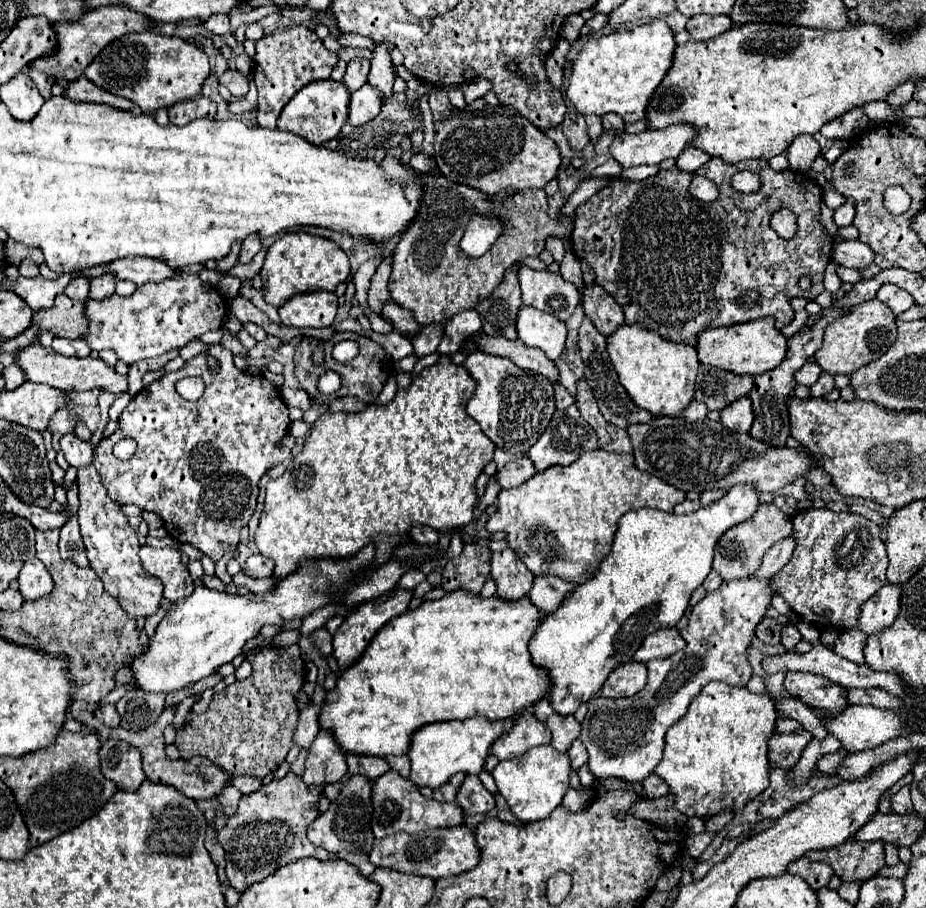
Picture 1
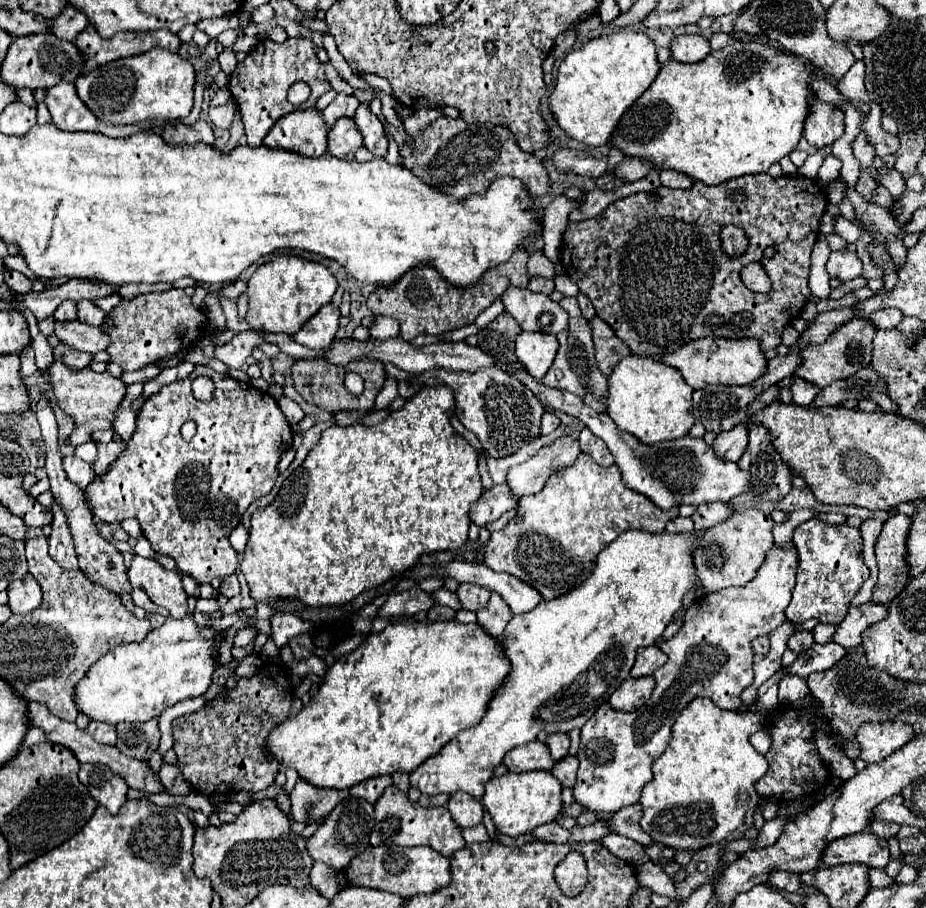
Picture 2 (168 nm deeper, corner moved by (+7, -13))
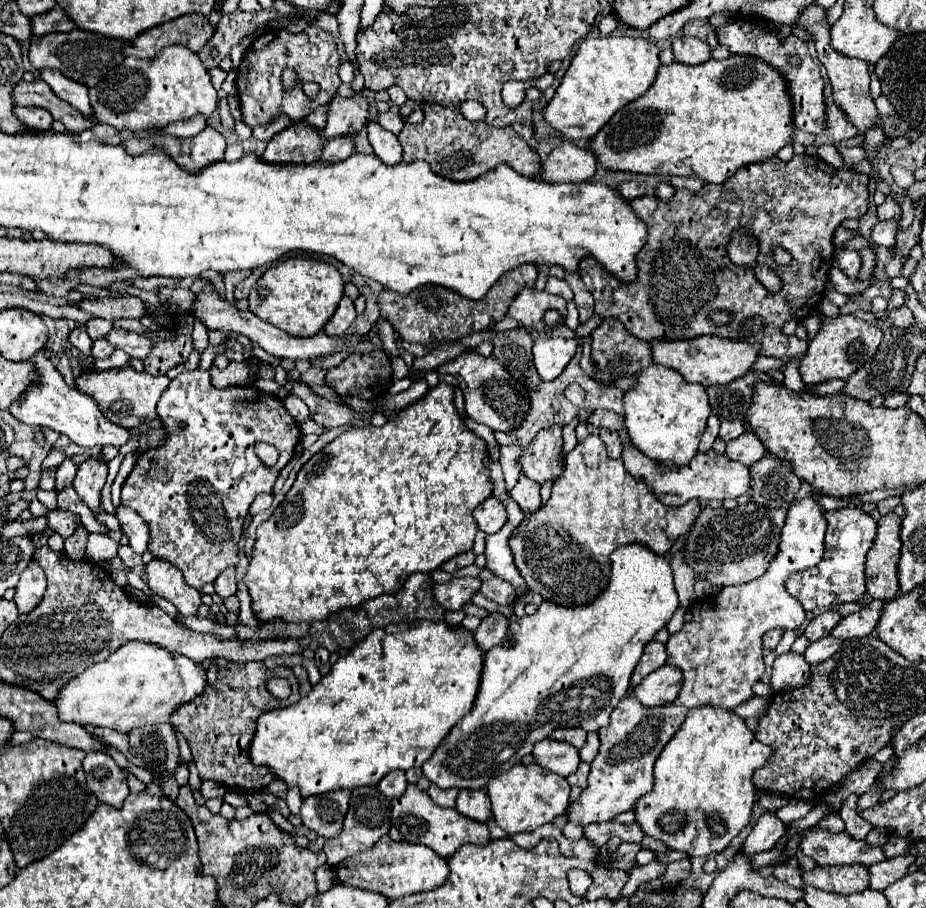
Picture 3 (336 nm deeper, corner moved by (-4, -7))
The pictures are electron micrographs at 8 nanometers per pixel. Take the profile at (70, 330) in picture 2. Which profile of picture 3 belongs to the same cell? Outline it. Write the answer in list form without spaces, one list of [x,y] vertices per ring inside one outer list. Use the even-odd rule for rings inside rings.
[[[113,328],[109,334],[107,334],[107,340],[111,344],[115,344],[119,350],[127,352],[129,356],[133,358],[141,358],[145,360],[153,348],[153,340],[145,334],[137,334],[137,332],[127,332],[127,330],[121,330],[121,328]]]

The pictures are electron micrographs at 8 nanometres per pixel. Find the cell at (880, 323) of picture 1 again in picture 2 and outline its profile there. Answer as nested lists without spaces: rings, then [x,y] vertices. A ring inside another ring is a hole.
[[[862,318],[850,320],[850,322],[842,324],[832,334],[832,338],[828,338],[824,344],[806,348],[804,350],[804,362],[796,368],[794,374],[816,384],[816,386],[820,386],[820,388],[826,388],[834,380],[850,378],[860,368],[864,368],[872,362],[872,338],[874,338],[874,334],[876,334],[876,326],[870,324],[868,320],[862,320]]]

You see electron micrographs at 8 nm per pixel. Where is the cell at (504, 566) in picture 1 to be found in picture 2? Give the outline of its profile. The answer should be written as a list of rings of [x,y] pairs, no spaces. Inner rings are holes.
[[[492,592],[490,602],[486,604],[486,608],[476,612],[478,616],[478,624],[482,628],[486,628],[488,634],[500,638],[500,634],[504,632],[504,626],[508,626],[508,622],[512,620],[512,612],[508,608],[508,604],[504,602],[504,598],[498,592]]]

